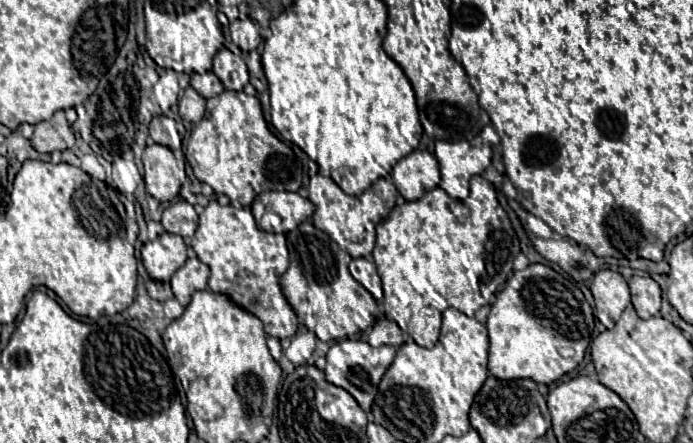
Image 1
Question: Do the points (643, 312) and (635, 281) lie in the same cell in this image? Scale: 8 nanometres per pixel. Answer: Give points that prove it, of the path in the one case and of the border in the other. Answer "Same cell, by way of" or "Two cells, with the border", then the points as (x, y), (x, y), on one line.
Same cell, by way of (644, 297)

